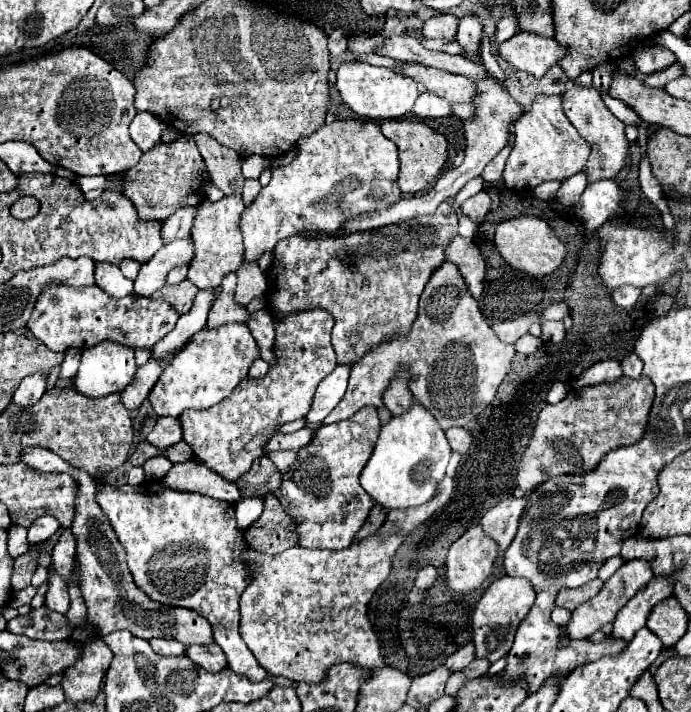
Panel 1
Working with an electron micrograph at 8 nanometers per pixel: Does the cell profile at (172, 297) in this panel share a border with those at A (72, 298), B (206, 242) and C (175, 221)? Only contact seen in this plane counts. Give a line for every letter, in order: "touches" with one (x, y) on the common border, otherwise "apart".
A: touches (168, 303)
B: touches (193, 283)
C: apart

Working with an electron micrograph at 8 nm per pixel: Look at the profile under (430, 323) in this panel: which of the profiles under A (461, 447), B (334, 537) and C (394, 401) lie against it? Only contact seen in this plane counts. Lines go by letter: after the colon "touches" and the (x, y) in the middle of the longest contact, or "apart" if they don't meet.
A: touches (454, 426)
B: touches (351, 415)
C: touches (393, 378)

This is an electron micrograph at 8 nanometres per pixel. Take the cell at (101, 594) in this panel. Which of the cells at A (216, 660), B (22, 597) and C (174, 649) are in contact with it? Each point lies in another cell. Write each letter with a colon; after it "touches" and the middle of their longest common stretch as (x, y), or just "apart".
A: touches (201, 644)
B: apart
C: touches (170, 638)

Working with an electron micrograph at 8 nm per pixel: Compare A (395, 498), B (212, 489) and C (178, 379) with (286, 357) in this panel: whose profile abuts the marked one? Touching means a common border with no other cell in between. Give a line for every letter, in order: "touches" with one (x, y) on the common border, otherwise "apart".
A: apart
B: touches (212, 470)
C: touches (216, 402)

